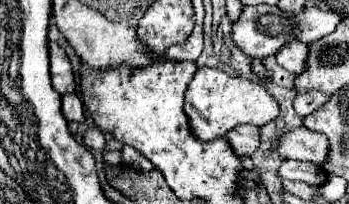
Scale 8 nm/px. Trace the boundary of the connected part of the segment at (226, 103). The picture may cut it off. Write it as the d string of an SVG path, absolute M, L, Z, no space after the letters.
M200 67L192 79L192 85L186 91L188 93L184 101L184 113L188 115L192 135L198 141L218 139L226 131L246 123L266 125L278 115L278 103L262 85L242 77L230 77L228 73L212 67Z

